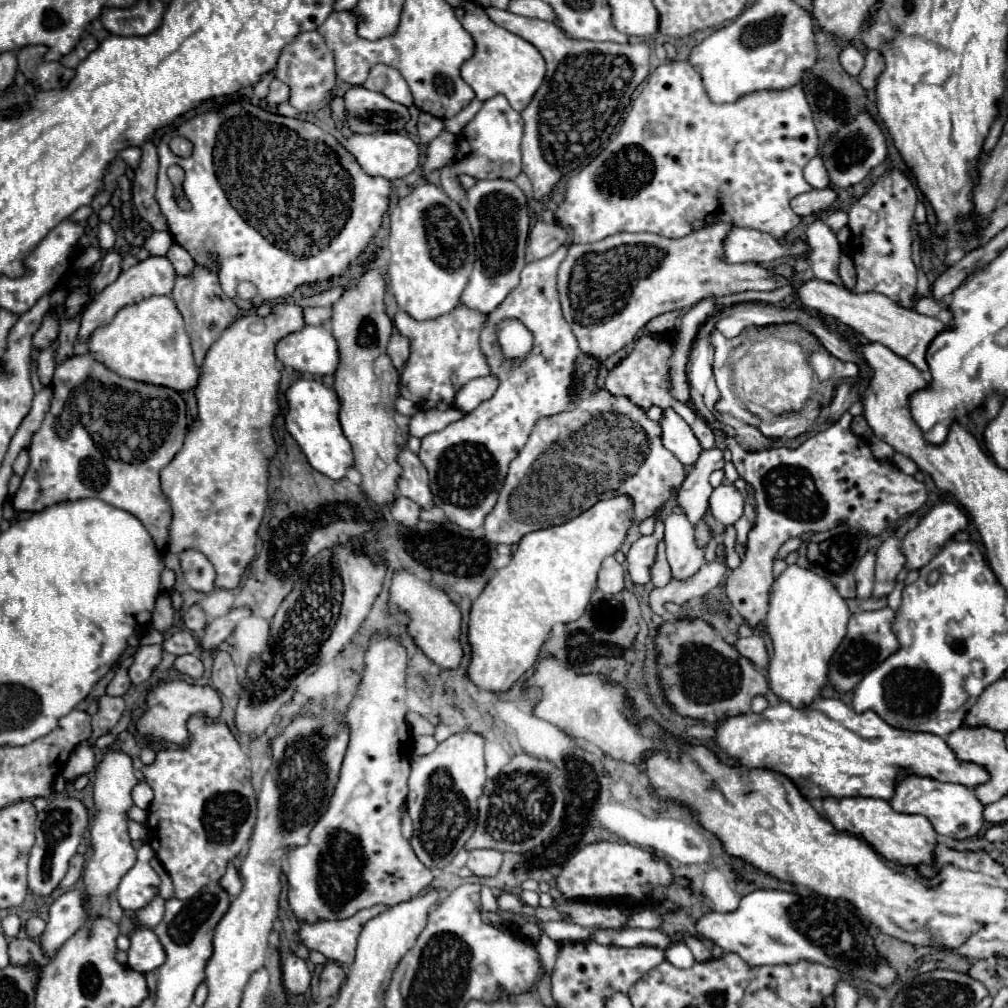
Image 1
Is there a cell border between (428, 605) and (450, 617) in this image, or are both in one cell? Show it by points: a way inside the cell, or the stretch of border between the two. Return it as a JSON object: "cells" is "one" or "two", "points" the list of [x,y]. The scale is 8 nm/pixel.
{"cells":"one","points":[[435,618]]}

